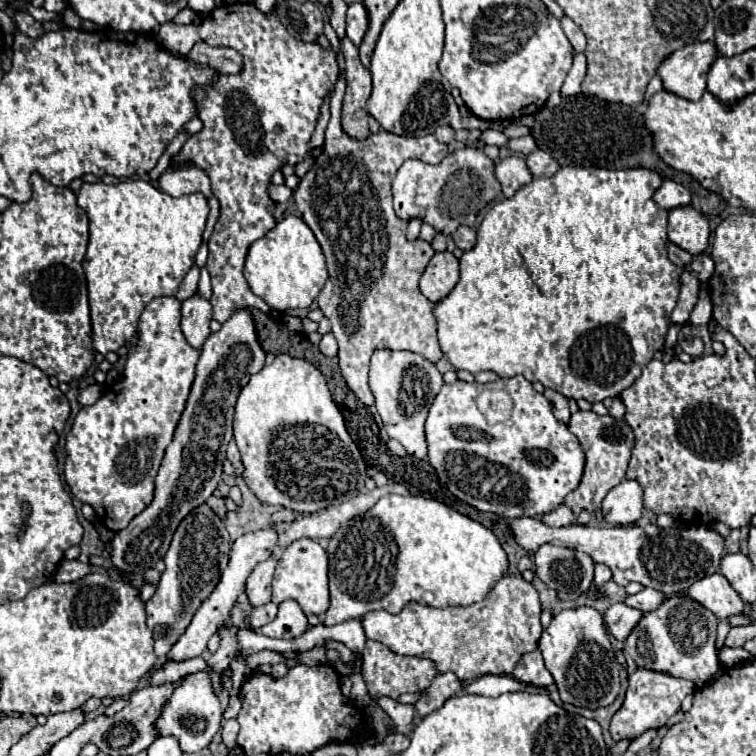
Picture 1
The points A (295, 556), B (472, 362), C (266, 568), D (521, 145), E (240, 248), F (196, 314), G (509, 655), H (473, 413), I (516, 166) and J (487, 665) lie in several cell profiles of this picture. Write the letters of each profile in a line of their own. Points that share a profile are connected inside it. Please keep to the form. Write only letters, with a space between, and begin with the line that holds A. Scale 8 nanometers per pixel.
A
B
C
D
E
F
G J
H
I

